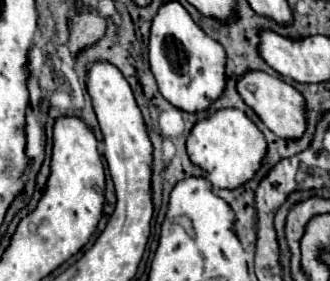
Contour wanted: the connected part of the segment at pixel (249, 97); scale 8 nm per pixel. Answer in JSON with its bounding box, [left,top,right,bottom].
[237,71,307,141]

